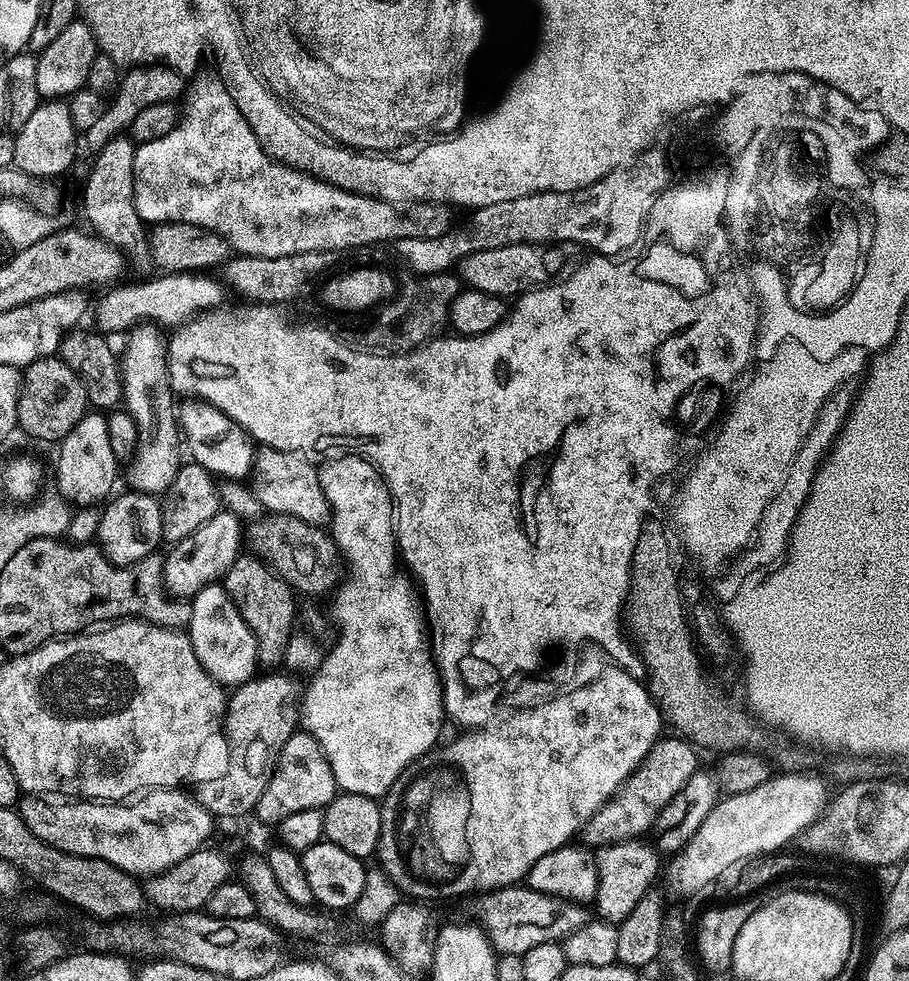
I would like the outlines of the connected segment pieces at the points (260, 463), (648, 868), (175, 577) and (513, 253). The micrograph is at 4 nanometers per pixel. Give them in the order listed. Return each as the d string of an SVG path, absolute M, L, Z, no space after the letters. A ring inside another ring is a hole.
M265 446L257 447L252 458L250 487L252 492L257 496L262 508L269 513L277 512L278 514L286 514L287 516L298 518L307 524L324 526L330 520L328 499L320 485L320 474L317 465L315 463L312 465L308 460L311 459L307 455L298 452L287 452L286 450L267 448Z
M643 839L627 840L621 844L603 845L595 853L596 869L598 870L598 886L596 887L596 899L594 912L599 919L607 924L619 925L642 902L642 898L648 892L653 891L652 884L662 872L662 860L655 847L651 843L643 844Z
M221 510L210 518L210 522L206 522L206 526L198 526L190 538L182 538L182 542L171 545L167 551L164 556L164 587L169 597L196 596L198 590L223 581L232 563L241 555L242 520L234 513Z
M559 243L547 246L511 244L510 246L498 246L494 250L478 250L460 260L458 275L467 287L474 290L482 290L486 294L494 294L501 298L509 298L508 296L516 298L549 283L565 271L564 263L568 260L568 252L564 248L567 247Z

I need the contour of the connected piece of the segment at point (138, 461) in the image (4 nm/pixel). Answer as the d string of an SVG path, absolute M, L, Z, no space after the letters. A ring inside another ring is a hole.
M140 322L127 333L124 356L119 357L120 376L123 384L122 404L137 424L137 446L127 461L128 485L133 492L162 494L174 482L182 463L182 433L178 423L178 404L174 399L172 383L168 377L168 343L161 329L151 322Z

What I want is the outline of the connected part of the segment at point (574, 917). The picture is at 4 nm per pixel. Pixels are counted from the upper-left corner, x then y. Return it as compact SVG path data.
M527 886L488 890L477 895L475 900L479 927L484 929L489 944L500 954L524 956L526 950L542 946L542 942L562 942L571 932L578 930L578 926L588 923L590 919L589 909L585 905L535 892Z

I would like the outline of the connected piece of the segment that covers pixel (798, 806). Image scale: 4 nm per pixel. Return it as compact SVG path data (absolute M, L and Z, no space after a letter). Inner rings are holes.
M785 771L776 775L762 782L762 786L754 786L754 790L746 794L725 795L716 801L714 810L706 814L706 822L694 830L694 838L690 838L690 842L686 842L686 846L671 857L669 860L672 861L669 864L667 861L663 869L662 880L668 883L668 888L674 895L692 896L695 892L702 891L707 884L714 883L727 868L735 869L754 856L779 853L783 844L788 844L791 840L793 843L800 833L818 819L830 799L830 792L824 789L825 781L819 775L802 772Z

